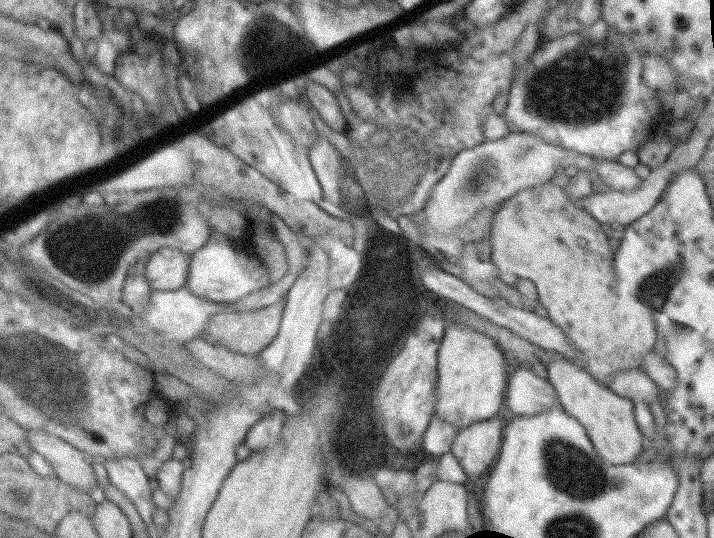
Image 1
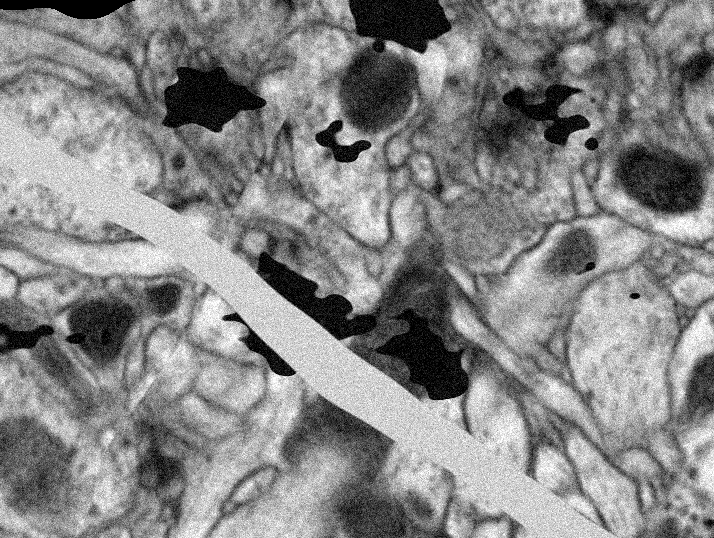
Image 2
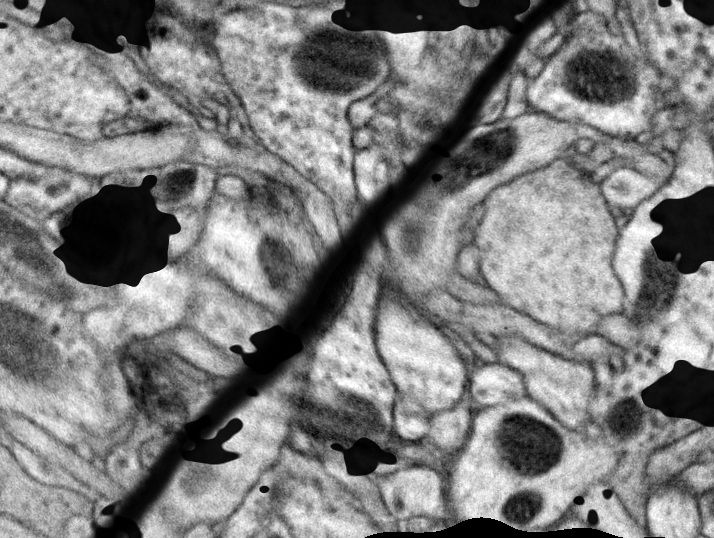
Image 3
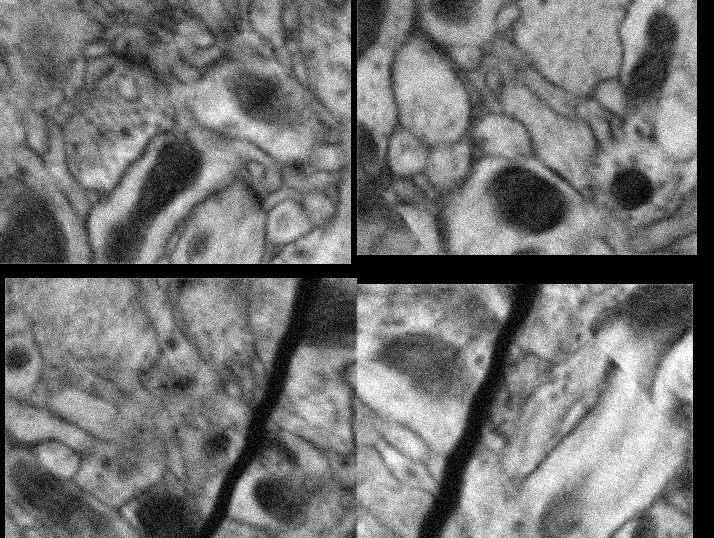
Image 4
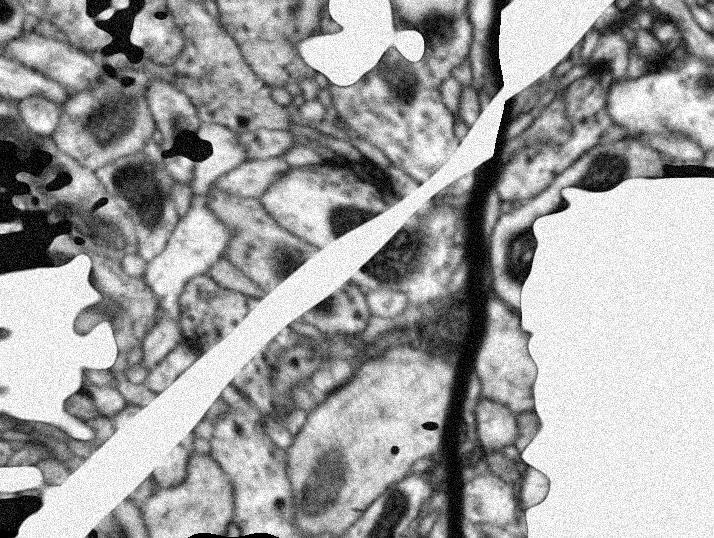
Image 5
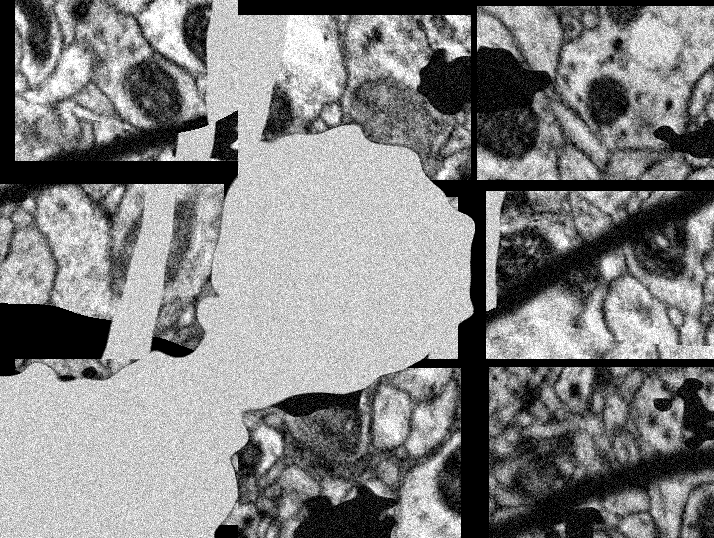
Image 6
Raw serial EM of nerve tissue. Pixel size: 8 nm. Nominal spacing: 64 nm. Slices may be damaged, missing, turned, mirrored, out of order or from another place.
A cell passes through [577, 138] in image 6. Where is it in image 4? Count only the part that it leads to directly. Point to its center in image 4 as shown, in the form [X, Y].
[619, 235]

